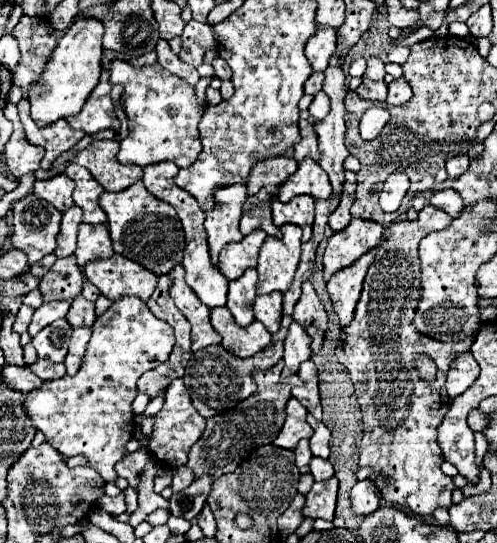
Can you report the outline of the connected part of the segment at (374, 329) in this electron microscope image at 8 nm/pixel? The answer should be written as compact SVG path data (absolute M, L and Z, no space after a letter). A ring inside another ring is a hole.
M425 205L419 211L415 221L399 221L385 227L381 245L377 247L377 257L365 275L355 317L351 325L341 331L339 343L337 343L337 359L349 369L351 381L355 385L357 401L363 413L363 439L359 443L359 465L371 467L369 479L377 481L381 499L387 499L387 503L399 503L397 507L413 511L421 517L431 517L437 507L451 507L451 493L455 485L453 485L453 479L443 475L441 471L443 455L437 443L437 427L447 415L451 405L451 397L445 391L445 377L447 377L449 365L455 359L455 355L459 355L459 351L471 351L471 343L467 341L463 343L435 341L419 333L413 325L415 307L421 299L421 267L419 267L419 255L417 255L419 241L433 231L445 229L451 221L453 219L445 211L439 211L433 205ZM415 355L429 355L435 361L437 375L431 385L421 379L415 367ZM379 475L387 477L389 481L381 483Z

